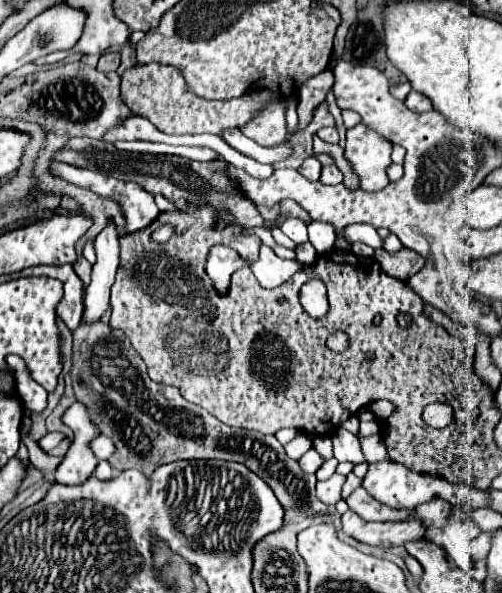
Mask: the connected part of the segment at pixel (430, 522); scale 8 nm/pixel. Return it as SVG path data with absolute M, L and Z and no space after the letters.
M434 498L430 502L424 502L416 508L418 518L424 520L424 528L426 528L426 538L432 542L440 540L440 528L446 524L448 516L450 516L450 502L442 500L442 498Z

